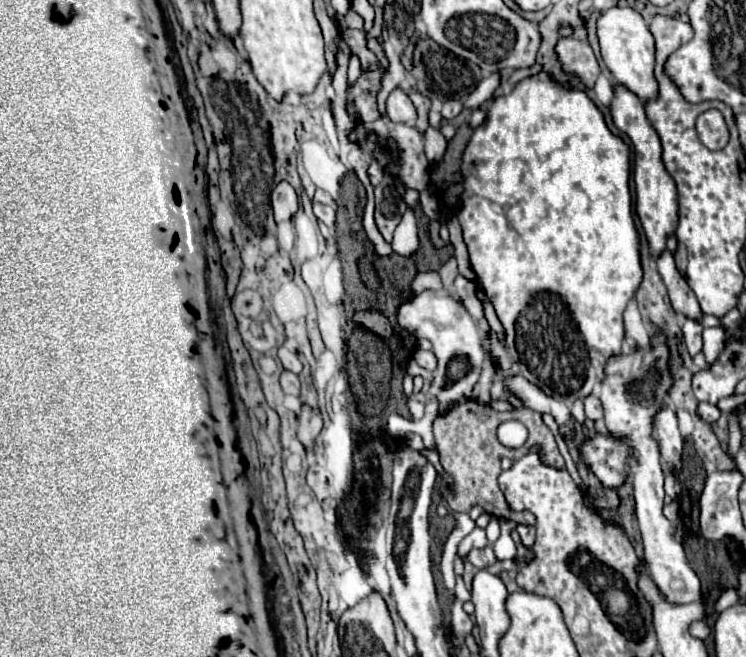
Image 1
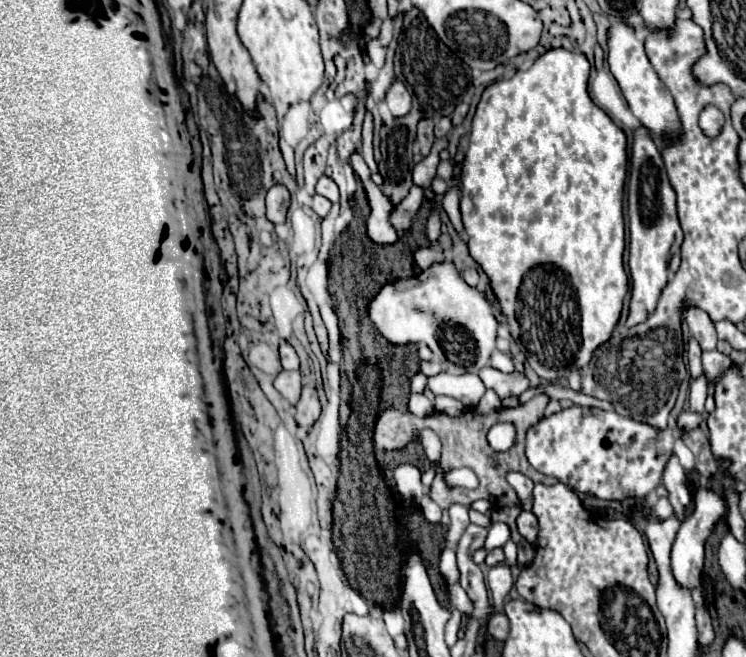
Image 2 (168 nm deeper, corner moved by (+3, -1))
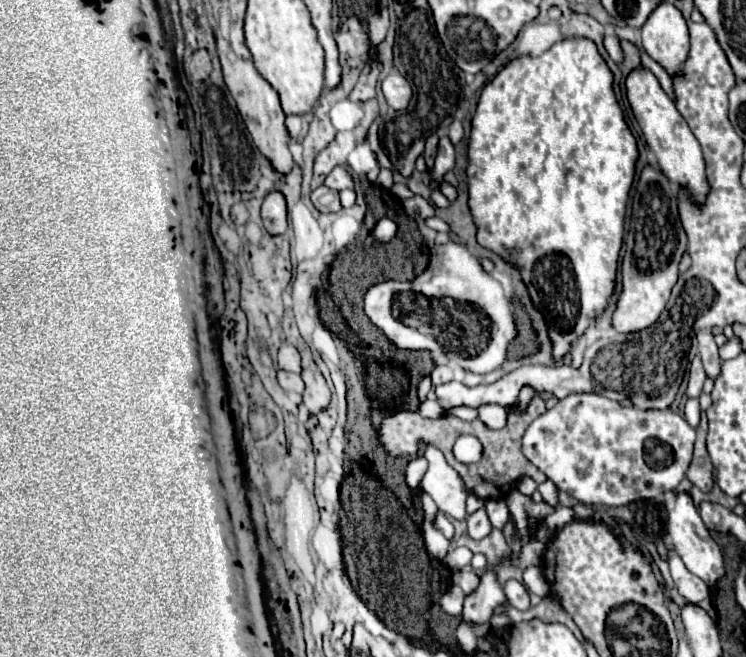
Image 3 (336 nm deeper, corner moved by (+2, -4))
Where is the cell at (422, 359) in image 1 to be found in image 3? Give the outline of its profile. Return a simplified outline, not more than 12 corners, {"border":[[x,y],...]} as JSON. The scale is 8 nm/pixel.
{"border":[[436,366],[430,374],[432,384],[450,382],[452,370],[448,366]]}

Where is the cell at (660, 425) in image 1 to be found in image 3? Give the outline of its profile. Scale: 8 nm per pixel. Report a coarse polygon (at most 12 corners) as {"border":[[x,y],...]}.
{"border":[[676,492],[668,536],[684,566],[710,588],[722,552],[688,492]]}

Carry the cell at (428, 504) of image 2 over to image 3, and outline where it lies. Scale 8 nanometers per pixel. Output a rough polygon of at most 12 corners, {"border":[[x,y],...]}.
{"border":[[436,512],[434,526],[450,540],[454,526],[444,516]]}

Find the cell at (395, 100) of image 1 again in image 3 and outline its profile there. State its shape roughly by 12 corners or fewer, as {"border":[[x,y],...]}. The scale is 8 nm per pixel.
{"border":[[392,70],[382,82],[386,102],[404,110],[412,88],[404,76]]}

